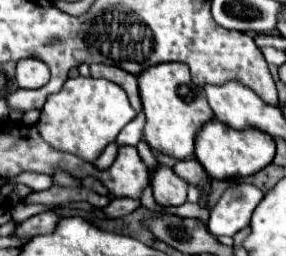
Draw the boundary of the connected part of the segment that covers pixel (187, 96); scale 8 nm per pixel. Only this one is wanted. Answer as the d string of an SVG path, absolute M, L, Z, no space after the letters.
M159 63L137 75L139 95L145 113L143 139L151 149L157 149L175 159L185 159L195 151L195 133L213 119L213 111L205 101L205 93L189 77L185 63Z

